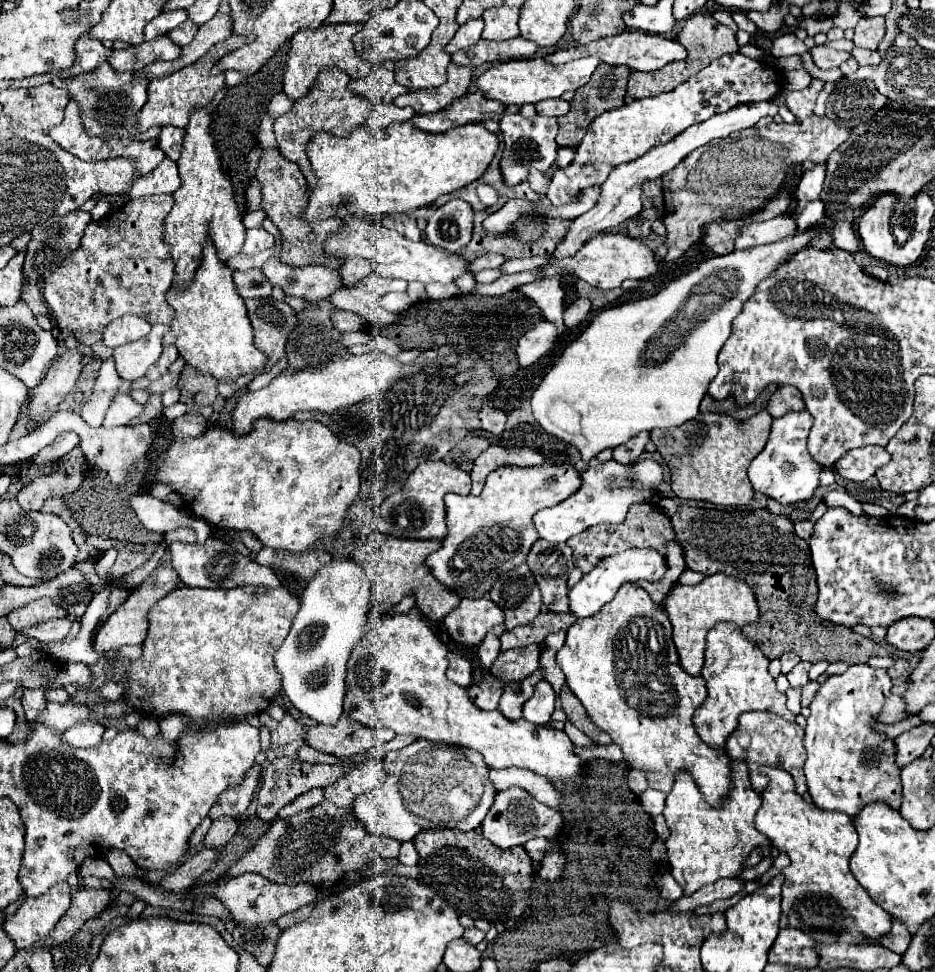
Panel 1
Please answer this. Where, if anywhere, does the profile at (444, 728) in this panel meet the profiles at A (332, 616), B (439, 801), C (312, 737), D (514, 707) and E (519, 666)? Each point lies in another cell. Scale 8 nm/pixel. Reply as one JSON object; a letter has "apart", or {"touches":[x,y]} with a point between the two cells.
{"A":{"touches":[348,659]},"B":{"touches":[459,745]},"C":{"touches":[368,725]},"D":{"touches":[506,717]},"E":"apart"}

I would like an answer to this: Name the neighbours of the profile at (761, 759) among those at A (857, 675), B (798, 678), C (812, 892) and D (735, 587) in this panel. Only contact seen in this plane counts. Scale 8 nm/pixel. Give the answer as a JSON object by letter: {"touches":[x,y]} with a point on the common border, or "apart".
{"A":{"touches":[804,760]},"B":"apart","C":{"touches":[780,768]},"D":"apart"}

